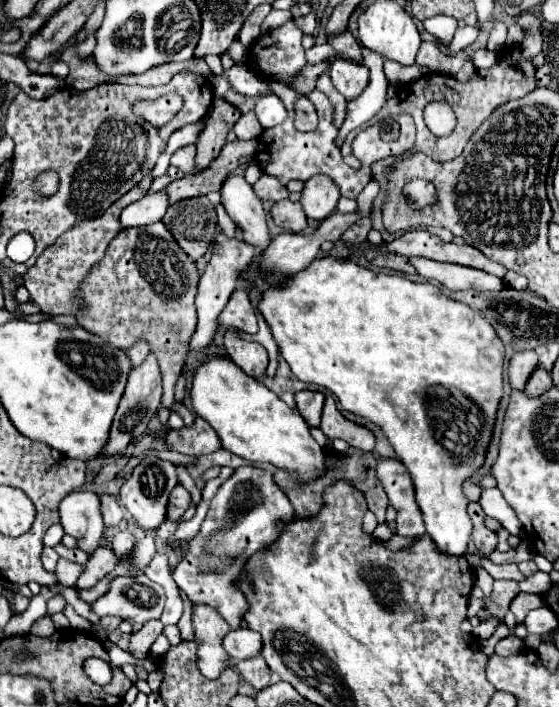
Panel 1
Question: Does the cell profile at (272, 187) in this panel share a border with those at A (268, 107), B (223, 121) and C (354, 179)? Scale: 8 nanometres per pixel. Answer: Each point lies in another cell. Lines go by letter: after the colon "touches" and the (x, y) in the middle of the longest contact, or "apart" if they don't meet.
A: apart
B: apart
C: touches (274, 176)

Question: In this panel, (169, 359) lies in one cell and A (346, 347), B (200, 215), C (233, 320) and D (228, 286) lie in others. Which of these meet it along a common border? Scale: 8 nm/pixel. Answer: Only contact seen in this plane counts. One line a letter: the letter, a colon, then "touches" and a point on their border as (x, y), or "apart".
A: apart
B: touches (176, 241)
C: apart
D: touches (195, 312)

